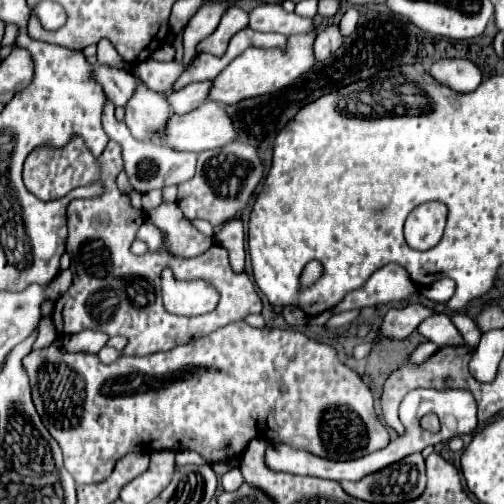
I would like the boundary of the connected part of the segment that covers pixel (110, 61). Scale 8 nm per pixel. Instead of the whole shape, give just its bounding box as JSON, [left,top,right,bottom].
[98,45,128,69]

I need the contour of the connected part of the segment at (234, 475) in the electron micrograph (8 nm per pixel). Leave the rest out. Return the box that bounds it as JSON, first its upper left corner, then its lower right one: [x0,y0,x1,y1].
[222,469,244,491]

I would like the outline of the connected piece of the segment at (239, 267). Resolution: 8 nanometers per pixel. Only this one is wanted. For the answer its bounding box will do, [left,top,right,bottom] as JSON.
[216,219,244,273]

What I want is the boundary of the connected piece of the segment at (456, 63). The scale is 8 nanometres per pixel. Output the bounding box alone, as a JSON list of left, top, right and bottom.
[430,59,480,93]

